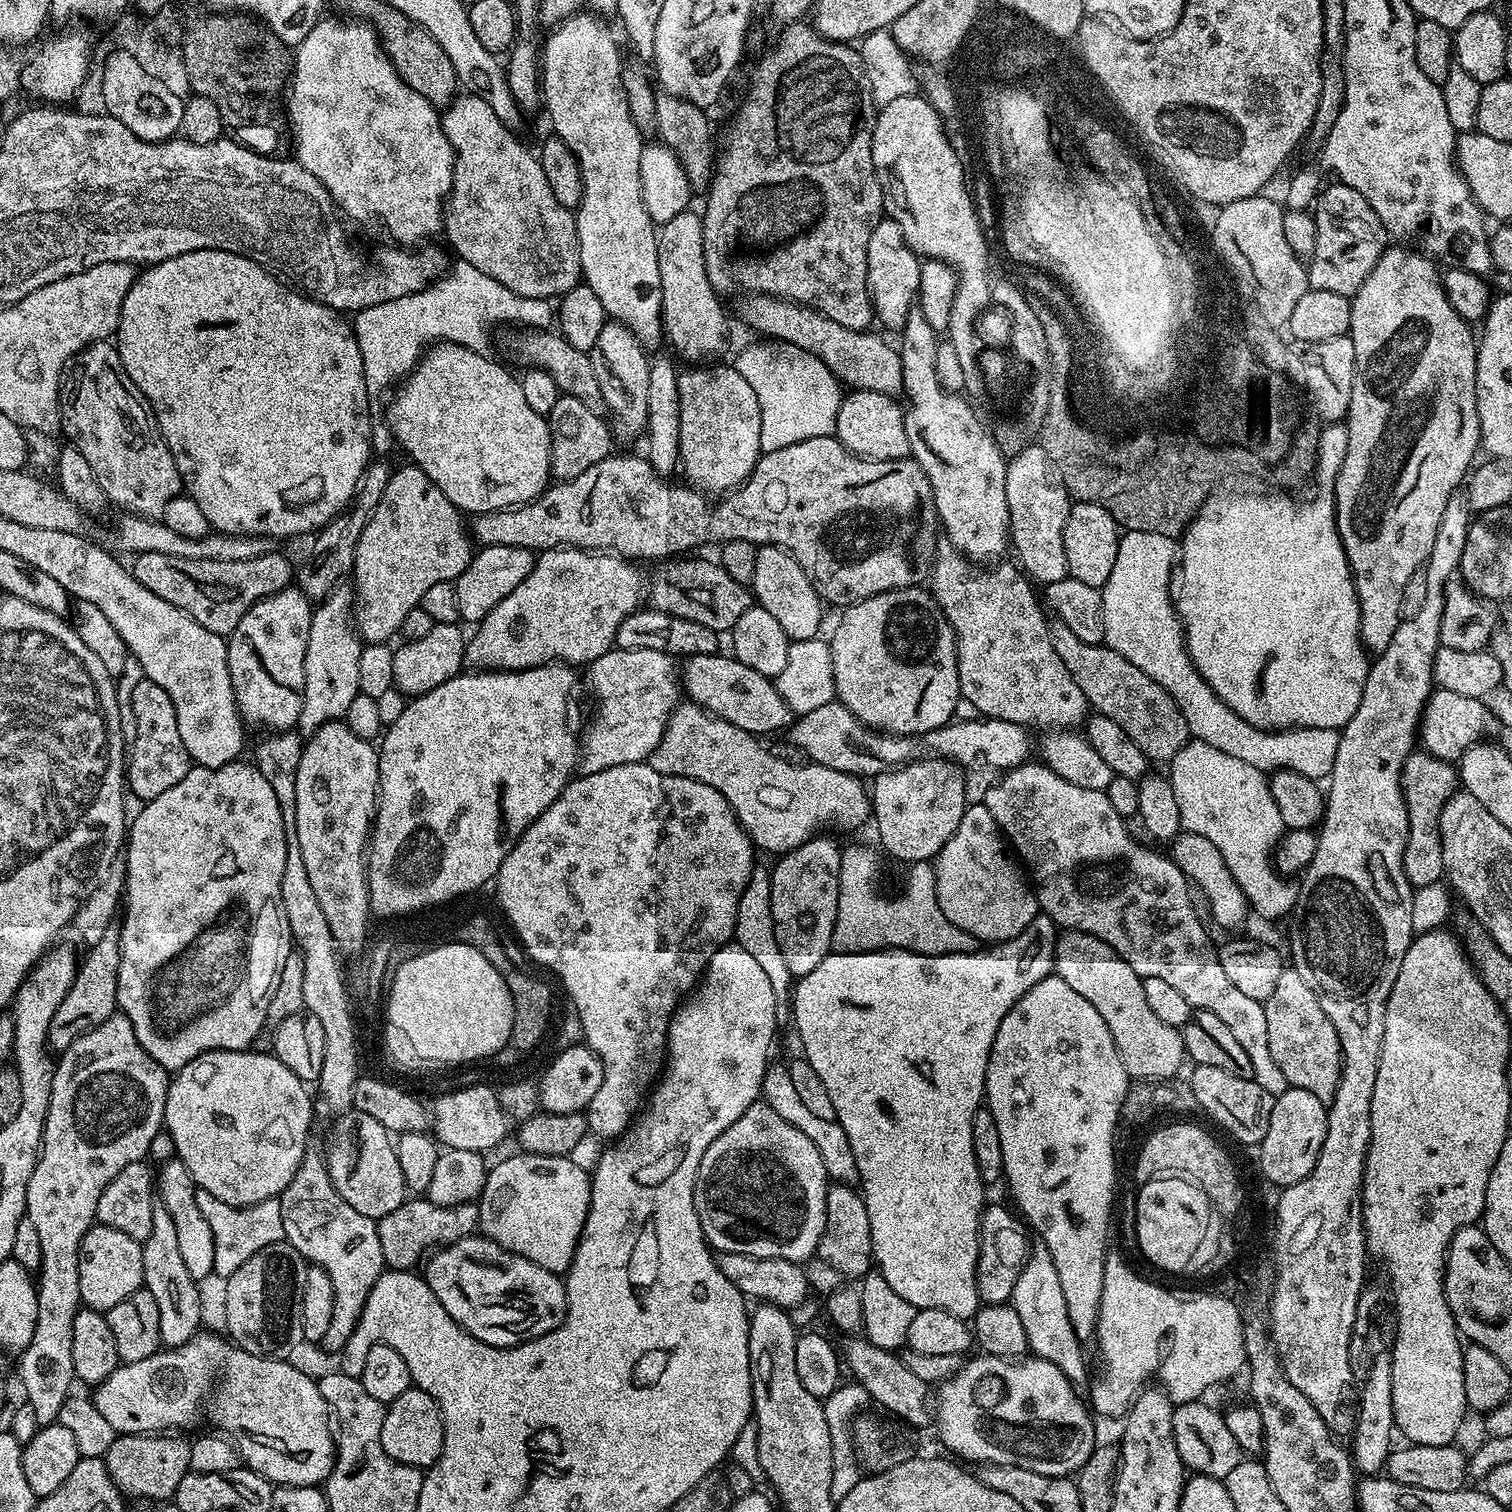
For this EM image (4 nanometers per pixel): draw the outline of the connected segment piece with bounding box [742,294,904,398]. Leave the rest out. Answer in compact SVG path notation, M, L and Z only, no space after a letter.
M758 294L751 300L753 302L748 303L742 312L742 316L748 325L756 331L768 335L765 337L769 339L793 345L795 348L801 348L802 351L808 352L811 356L818 357L835 374L841 385L861 392L881 392L893 398L899 397L904 392L904 371L902 370L899 351L893 345L891 348L882 337L875 336L875 331L855 332L846 326L838 326L838 322L826 318L812 308L806 308L791 301L784 301L779 297Z

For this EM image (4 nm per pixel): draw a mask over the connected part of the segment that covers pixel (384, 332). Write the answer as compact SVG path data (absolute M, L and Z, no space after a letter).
M457 259L439 280L433 280L428 287L355 313L354 331L358 350L362 350L366 390L376 397L399 385L411 375L420 357L433 344L461 344L474 352L487 353L492 344L492 328L499 324L520 324L516 326L524 330L551 329L554 324L553 301L522 298L522 294L506 290L502 282L494 282L490 274L482 274L482 270L470 266L470 262Z

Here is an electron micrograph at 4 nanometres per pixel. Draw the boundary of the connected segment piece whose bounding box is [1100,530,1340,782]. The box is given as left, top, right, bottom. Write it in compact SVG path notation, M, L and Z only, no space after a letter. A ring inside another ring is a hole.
M1134 530L1133 532L1125 531L1120 537L1120 545L1118 546L1118 558L1114 558L1114 570L1110 570L1110 578L1106 578L1104 587L1100 589L1100 597L1102 598L1102 618L1104 619L1104 643L1109 648L1114 649L1118 654L1122 654L1122 658L1126 658L1126 662L1134 662L1134 666L1138 666L1138 670L1142 670L1142 674L1150 674L1150 678L1154 678L1154 682L1158 682L1158 686L1162 686L1162 690L1166 690L1166 694L1170 694L1170 698L1174 698L1174 702L1178 706L1178 710L1182 710L1182 718L1186 718L1186 726L1188 727L1189 737L1193 740L1201 740L1206 742L1206 746L1215 746L1217 750L1222 750L1226 754L1231 754L1234 758L1239 758L1242 762L1246 762L1250 766L1258 766L1258 770L1262 770L1265 774L1281 772L1281 770L1294 770L1294 774L1302 774L1306 778L1317 782L1324 782L1329 779L1334 770L1334 757L1338 755L1338 742L1340 741L1340 732L1335 728L1285 728L1283 730L1269 730L1266 728L1255 728L1250 722L1246 722L1238 714L1234 714L1234 710L1230 710L1230 706L1226 706L1226 702L1222 702L1222 698L1218 698L1218 694L1214 694L1214 690L1204 681L1202 674L1198 674L1198 670L1194 666L1194 662L1188 653L1188 647L1184 641L1184 625L1180 623L1180 615L1176 613L1176 605L1174 603L1173 588L1174 578L1172 582L1172 568L1178 564L1178 544L1175 539L1166 534L1154 534L1146 530Z

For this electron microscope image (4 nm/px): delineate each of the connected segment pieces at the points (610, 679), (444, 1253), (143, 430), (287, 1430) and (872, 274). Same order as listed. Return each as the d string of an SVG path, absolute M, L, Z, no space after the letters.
M614 646L602 658L587 665L586 672L588 684L596 695L596 717L578 744L579 775L598 774L598 770L610 770L610 766L645 763L658 742L662 742L670 714L682 700L682 676L677 661L658 650L626 650Z
M482 1234L464 1236L454 1244L437 1249L427 1259L425 1266L422 1275L452 1320L487 1345L512 1348L522 1341L533 1340L556 1329L565 1319L568 1303L563 1279L521 1255L506 1251Z
M99 340L84 348L76 357L74 363L67 369L66 375L63 377L60 385L60 427L63 435L68 435L71 447L77 448L82 454L82 458L86 458L86 462L90 462L90 470L94 470L94 478L98 478L98 486L102 486L105 497L109 501L112 500L118 507L124 508L125 513L133 516L147 516L149 518L163 517L166 506L169 505L175 496L181 495L182 485L180 483L180 475L178 474L178 466L172 457L172 451L168 449L168 444L163 436L160 435L160 429L157 428L155 419L148 407L148 401L145 400L142 393L138 390L138 386L134 386L134 382L130 378L130 374L126 374L126 370L122 366L122 358L118 354L115 343L108 340Z
M201 1330L177 1348L165 1347L150 1358L142 1358L142 1362L121 1363L110 1378L95 1385L94 1403L102 1418L114 1426L117 1434L139 1436L188 1430L184 1428L198 1423L205 1416L213 1429L230 1437L240 1451L241 1461L266 1478L269 1484L311 1488L323 1485L332 1473L336 1445L330 1409L322 1398L319 1383L311 1380L302 1369L288 1364L292 1362L287 1359L272 1360L268 1356L255 1356L221 1336Z
M881 218L870 234L870 246L866 246L868 293L872 299L872 311L879 323L881 320L888 328L903 329L918 300L921 263L921 257L912 252L906 238L902 238L898 222Z

